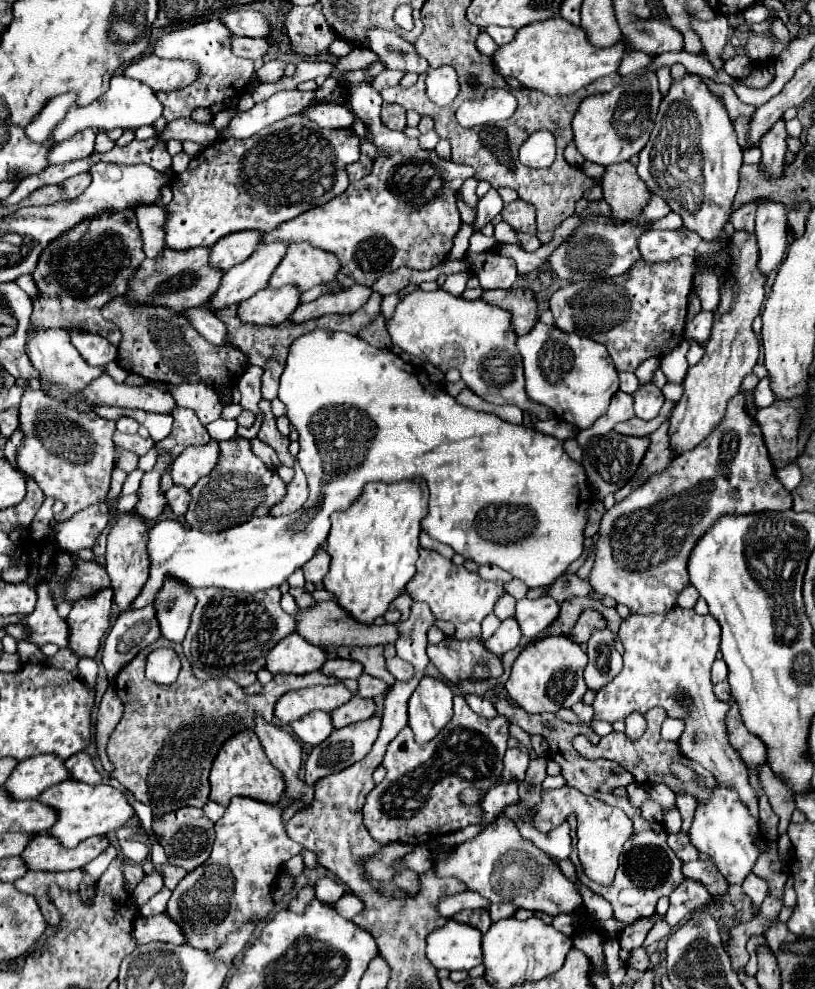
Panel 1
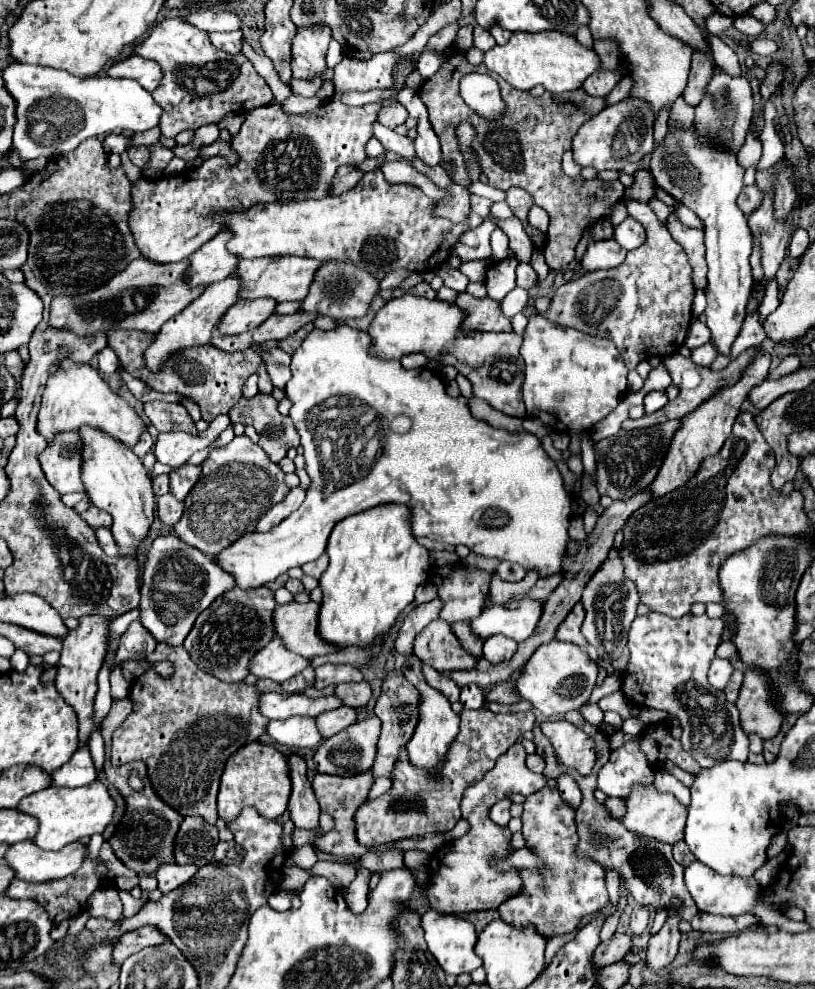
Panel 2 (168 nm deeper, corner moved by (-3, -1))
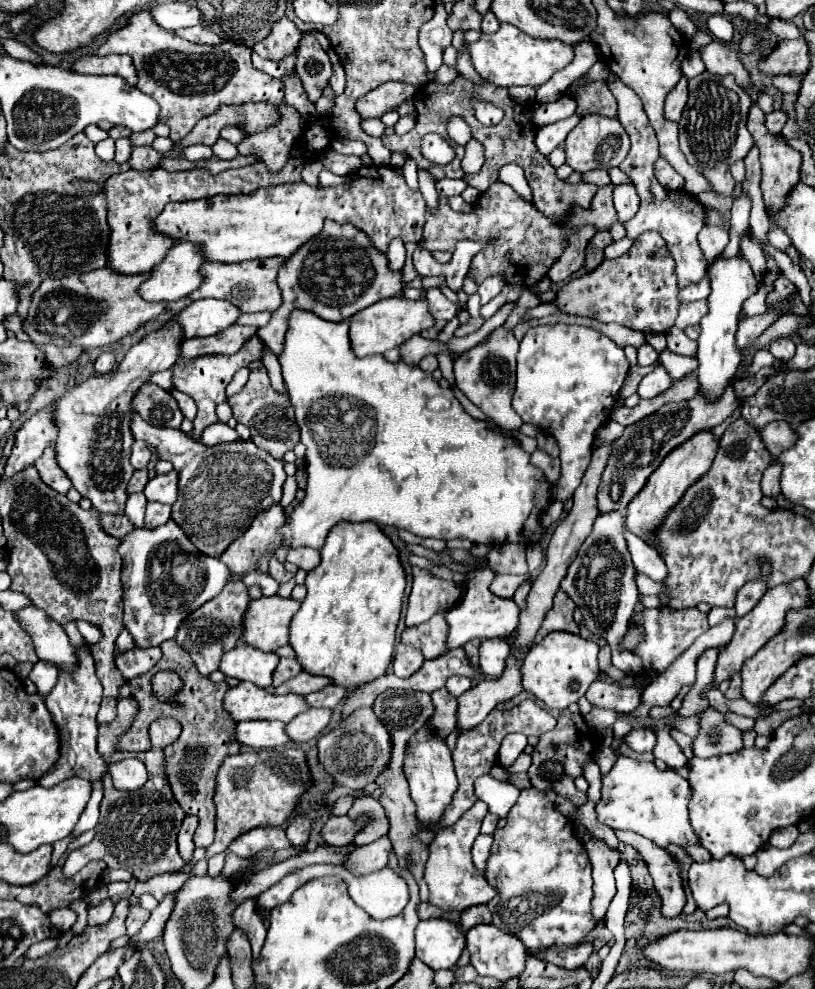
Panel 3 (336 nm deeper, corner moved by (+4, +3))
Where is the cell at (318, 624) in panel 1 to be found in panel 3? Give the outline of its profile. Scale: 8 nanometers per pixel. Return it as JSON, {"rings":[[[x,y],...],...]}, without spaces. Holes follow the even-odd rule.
{"rings":[[[258,598],[252,600],[244,618],[244,642],[262,652],[276,652],[288,644],[290,620],[302,602],[294,598]]]}

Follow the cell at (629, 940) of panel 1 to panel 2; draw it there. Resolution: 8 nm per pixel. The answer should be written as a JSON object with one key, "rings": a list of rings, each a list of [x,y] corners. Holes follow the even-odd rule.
{"rings":[[[615,932],[613,938],[609,938],[607,942],[601,942],[597,950],[593,952],[593,958],[591,958],[593,968],[601,968],[613,962],[619,962],[625,954],[629,954],[629,950],[631,950],[631,938]]]}

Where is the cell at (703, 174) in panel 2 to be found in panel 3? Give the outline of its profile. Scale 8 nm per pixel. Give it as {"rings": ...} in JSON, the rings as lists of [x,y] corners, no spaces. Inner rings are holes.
{"rings":[[[722,254],[714,258],[714,262],[708,268],[710,276],[710,296],[708,296],[708,312],[700,320],[702,334],[698,338],[698,382],[700,382],[700,394],[704,394],[708,400],[716,400],[722,396],[724,388],[732,384],[732,376],[736,374],[736,368],[740,364],[740,350],[736,348],[736,330],[738,330],[738,316],[742,312],[742,304],[748,296],[756,292],[756,278],[750,270],[750,264],[740,258],[724,258]]]}

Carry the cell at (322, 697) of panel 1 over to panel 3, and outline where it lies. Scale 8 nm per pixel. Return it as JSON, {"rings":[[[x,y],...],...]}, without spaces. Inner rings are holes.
{"rings":[[[240,682],[236,688],[230,688],[224,698],[224,708],[236,722],[240,720],[290,722],[300,712],[308,710],[302,696],[296,694],[278,696],[268,690],[256,688],[256,684],[252,682]]]}

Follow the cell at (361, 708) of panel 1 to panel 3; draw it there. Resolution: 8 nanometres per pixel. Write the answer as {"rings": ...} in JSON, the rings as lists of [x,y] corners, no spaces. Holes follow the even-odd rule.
{"rings":[[[310,708],[286,724],[286,734],[294,742],[308,742],[328,726],[330,718],[332,718],[330,708]]]}

